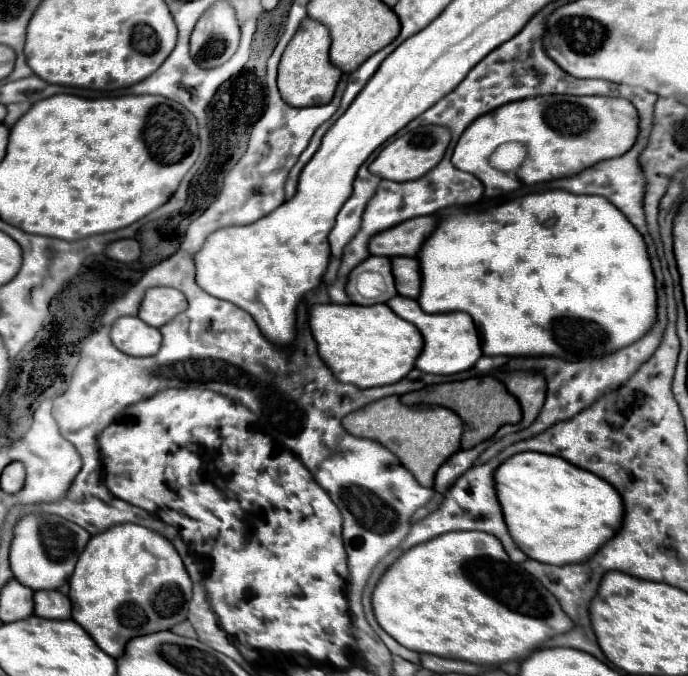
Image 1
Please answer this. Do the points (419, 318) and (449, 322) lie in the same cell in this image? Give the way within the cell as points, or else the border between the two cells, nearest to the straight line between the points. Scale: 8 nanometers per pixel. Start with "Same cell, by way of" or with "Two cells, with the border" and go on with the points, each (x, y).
Same cell, by way of (434, 320)

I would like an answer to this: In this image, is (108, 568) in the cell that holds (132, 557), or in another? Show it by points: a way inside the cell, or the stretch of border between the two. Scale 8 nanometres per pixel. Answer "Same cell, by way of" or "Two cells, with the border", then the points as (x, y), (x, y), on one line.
Same cell, by way of (120, 563)

